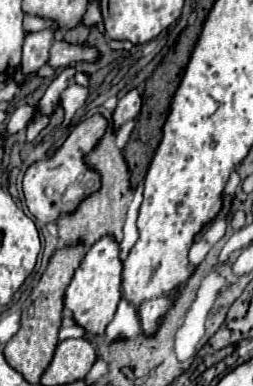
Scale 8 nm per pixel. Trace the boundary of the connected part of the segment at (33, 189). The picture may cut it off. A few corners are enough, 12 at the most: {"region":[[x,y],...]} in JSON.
{"region":[[82,120],[24,174],[26,206],[52,224],[98,180],[82,158],[108,122]]}

